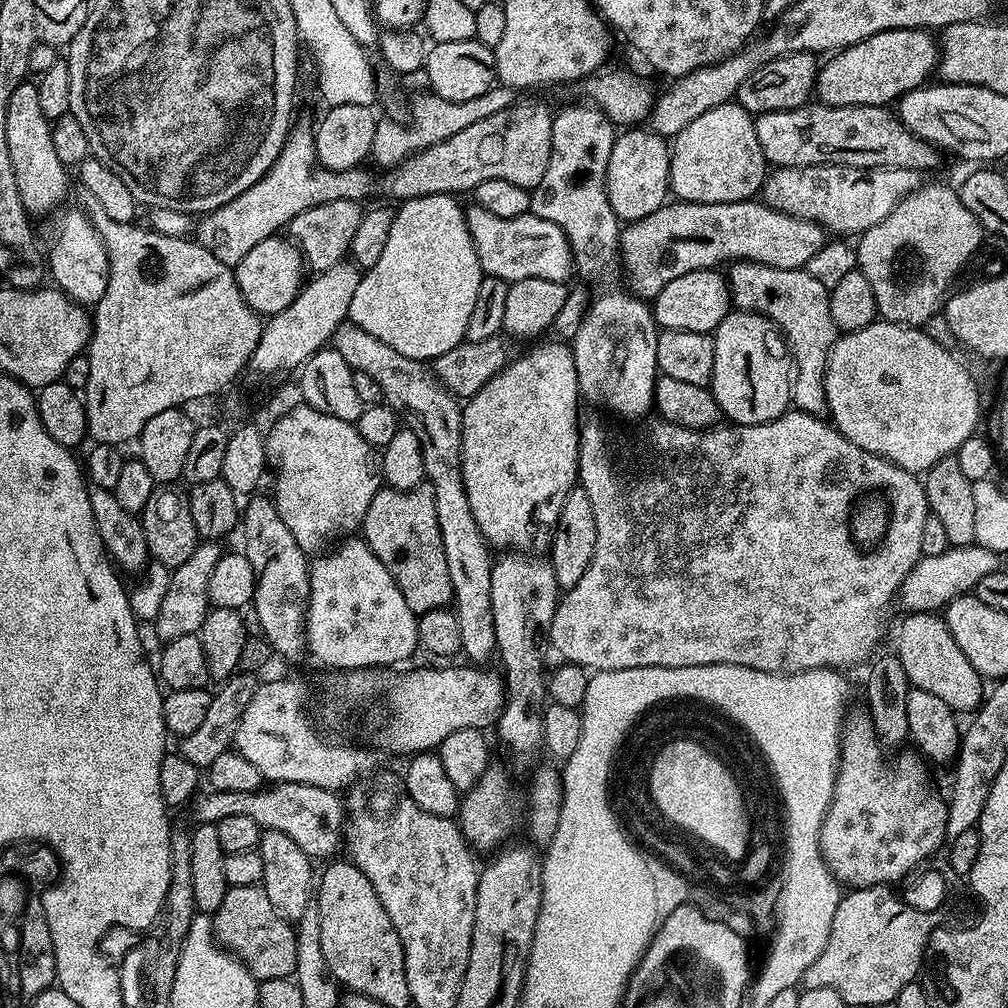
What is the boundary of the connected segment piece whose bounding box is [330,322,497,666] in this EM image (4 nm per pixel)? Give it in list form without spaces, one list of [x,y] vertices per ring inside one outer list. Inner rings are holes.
[[[345,322],[338,326],[336,333],[330,341],[331,347],[335,348],[342,358],[352,367],[353,372],[370,374],[378,386],[382,386],[382,394],[389,406],[399,415],[401,421],[412,431],[418,434],[418,442],[422,446],[422,458],[424,459],[424,475],[427,483],[434,490],[434,510],[438,510],[438,530],[442,530],[442,550],[446,550],[446,570],[450,570],[450,582],[452,583],[452,599],[454,611],[458,618],[458,630],[462,634],[461,653],[469,656],[471,663],[476,666],[487,665],[487,660],[497,655],[496,651],[496,627],[494,626],[494,614],[492,613],[492,599],[490,598],[490,578],[494,563],[490,545],[484,539],[482,530],[478,530],[478,522],[474,522],[474,514],[470,512],[470,498],[466,498],[466,490],[462,482],[462,466],[460,455],[462,454],[462,411],[461,401],[457,400],[439,380],[436,379],[431,367],[425,366],[421,361],[406,358],[406,354],[398,354],[386,342],[378,342],[374,334],[366,334],[362,326],[351,322]]]

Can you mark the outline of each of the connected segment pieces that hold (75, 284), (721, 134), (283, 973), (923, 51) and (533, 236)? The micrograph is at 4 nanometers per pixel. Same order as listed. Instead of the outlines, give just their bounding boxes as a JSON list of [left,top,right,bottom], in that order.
[[46,211,108,306],[668,102,770,204],[212,886,296,982],[815,28,940,106],[466,203,573,284]]

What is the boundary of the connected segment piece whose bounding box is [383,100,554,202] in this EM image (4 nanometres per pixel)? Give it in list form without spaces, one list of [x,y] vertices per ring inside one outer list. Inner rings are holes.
[[[524,100],[521,104],[520,101],[514,102],[506,110],[498,110],[498,114],[490,114],[490,118],[482,118],[482,122],[474,122],[474,126],[466,126],[466,130],[458,130],[458,134],[412,153],[401,164],[385,171],[384,192],[388,196],[393,196],[396,202],[403,202],[419,196],[443,192],[471,193],[482,182],[490,182],[490,178],[502,178],[506,182],[514,182],[514,186],[534,189],[542,182],[542,174],[546,174],[546,166],[550,162],[553,115],[553,109],[548,109],[540,100]]]

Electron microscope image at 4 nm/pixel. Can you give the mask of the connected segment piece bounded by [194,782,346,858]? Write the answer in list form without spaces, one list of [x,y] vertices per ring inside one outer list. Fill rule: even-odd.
[[[272,782],[246,794],[208,790],[205,796],[200,794],[195,797],[195,819],[201,824],[216,825],[222,818],[230,818],[230,814],[243,814],[246,818],[254,818],[262,830],[278,830],[294,838],[294,842],[298,842],[298,846],[310,858],[335,857],[339,848],[341,851],[346,836],[346,804],[336,796],[339,795],[331,788],[306,786],[298,782]]]

